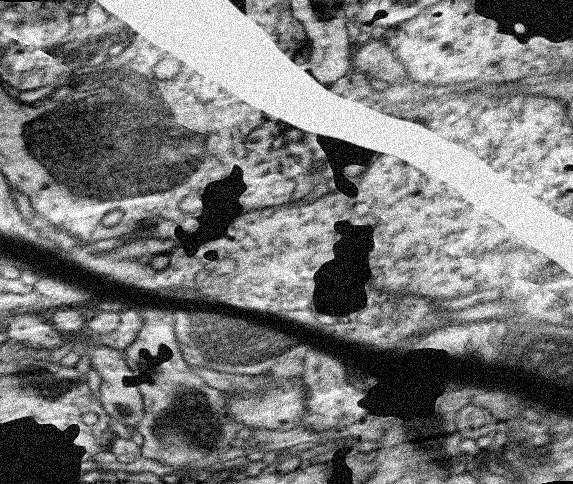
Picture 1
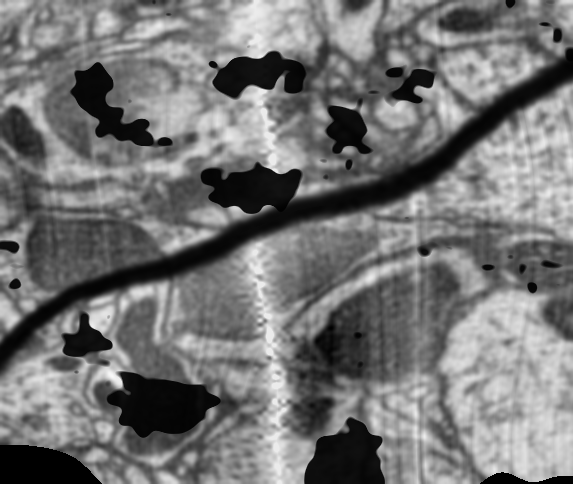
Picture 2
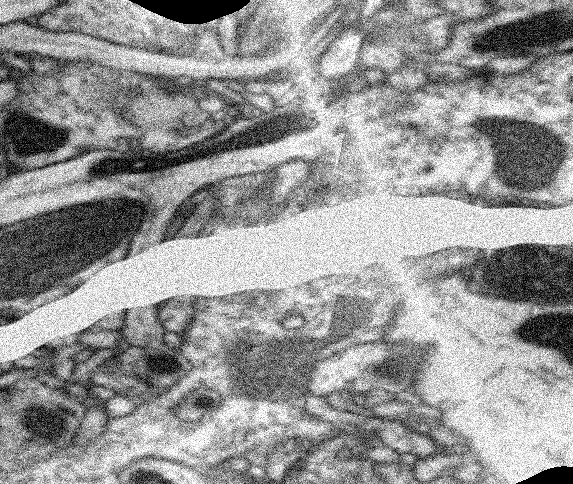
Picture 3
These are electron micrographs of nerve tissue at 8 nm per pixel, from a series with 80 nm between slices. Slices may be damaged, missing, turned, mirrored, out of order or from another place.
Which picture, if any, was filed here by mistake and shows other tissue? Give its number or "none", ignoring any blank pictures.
none

